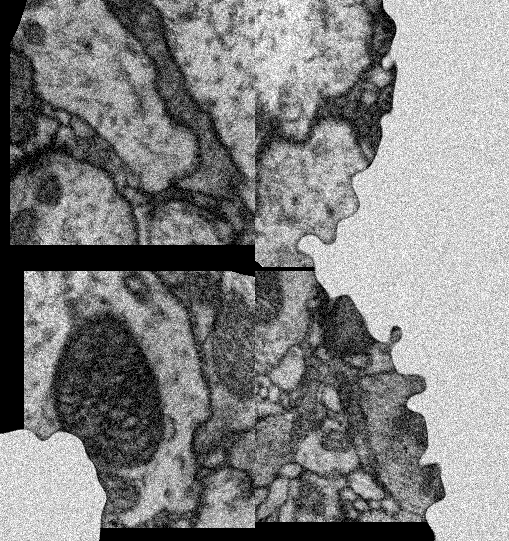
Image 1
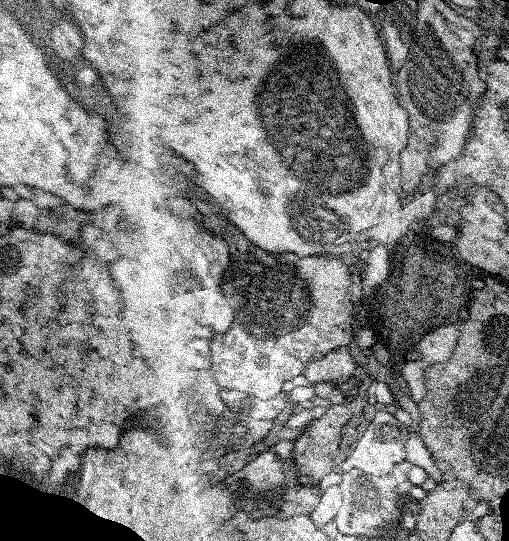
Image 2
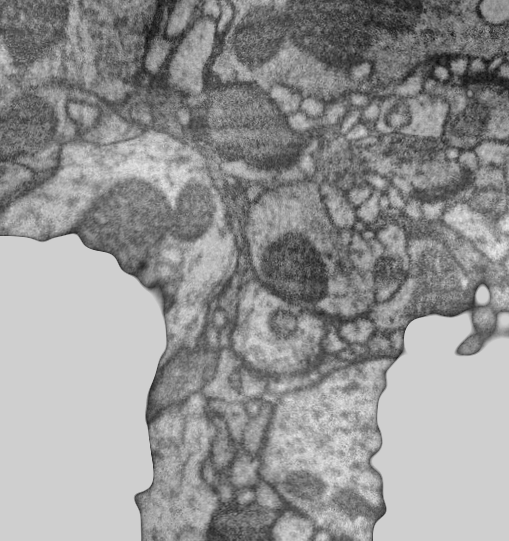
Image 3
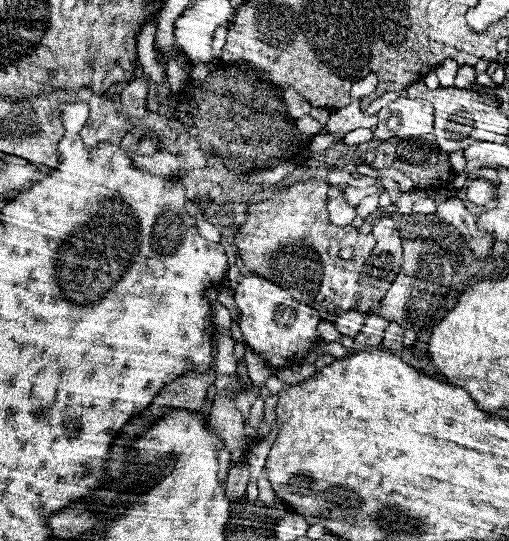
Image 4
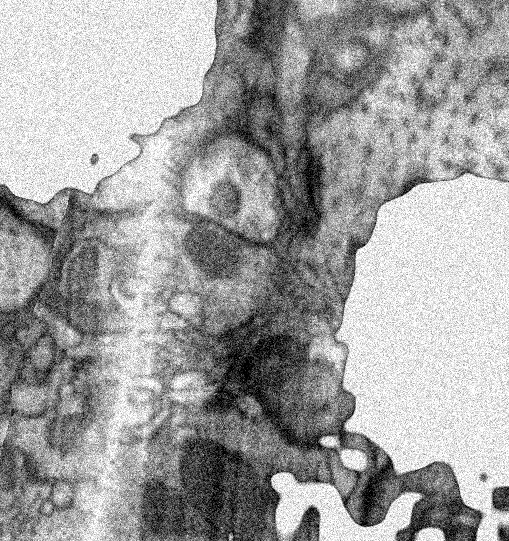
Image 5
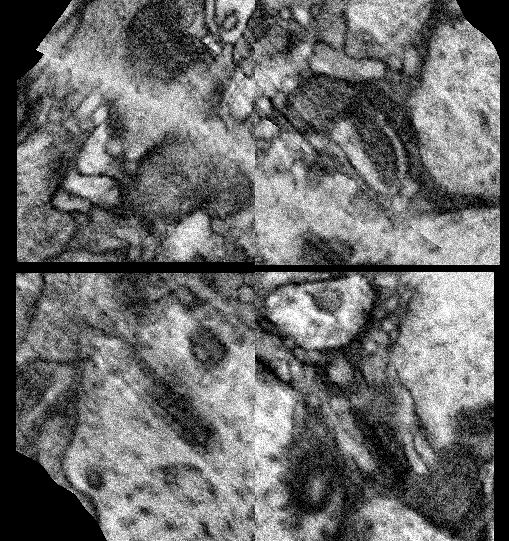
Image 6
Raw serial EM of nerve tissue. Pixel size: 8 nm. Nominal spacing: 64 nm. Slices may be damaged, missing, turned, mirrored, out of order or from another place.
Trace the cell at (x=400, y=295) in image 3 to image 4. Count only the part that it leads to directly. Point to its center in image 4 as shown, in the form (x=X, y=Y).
(x=419, y=288)

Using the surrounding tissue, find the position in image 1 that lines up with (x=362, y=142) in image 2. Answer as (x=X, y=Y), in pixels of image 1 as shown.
(x=154, y=414)

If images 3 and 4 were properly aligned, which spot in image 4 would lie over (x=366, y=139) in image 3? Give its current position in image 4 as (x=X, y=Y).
(x=370, y=141)

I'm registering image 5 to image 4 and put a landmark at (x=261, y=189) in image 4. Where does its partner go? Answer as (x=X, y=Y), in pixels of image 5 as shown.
(x=269, y=323)

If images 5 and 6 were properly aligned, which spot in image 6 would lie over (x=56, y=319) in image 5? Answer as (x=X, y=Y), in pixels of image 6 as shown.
(x=347, y=70)

